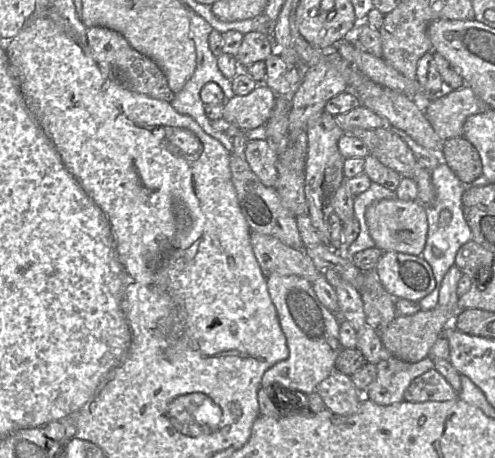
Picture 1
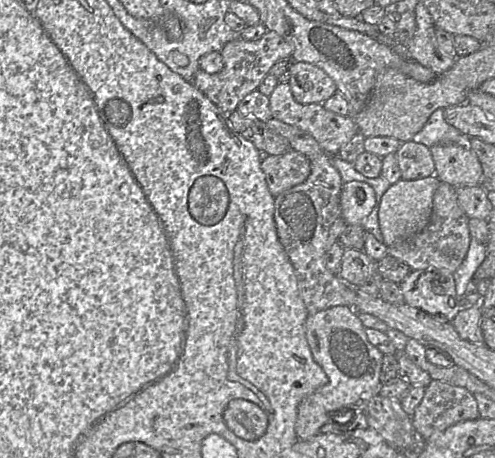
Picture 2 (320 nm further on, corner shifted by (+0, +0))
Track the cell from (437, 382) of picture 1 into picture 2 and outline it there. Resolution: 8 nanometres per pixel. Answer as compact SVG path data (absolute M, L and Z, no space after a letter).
M435 379L425 387L423 399L411 416L414 428L426 440L454 424L479 417L473 393Z

